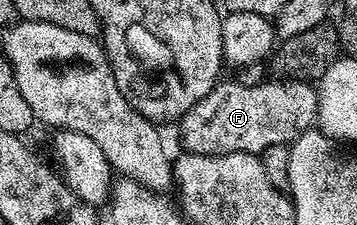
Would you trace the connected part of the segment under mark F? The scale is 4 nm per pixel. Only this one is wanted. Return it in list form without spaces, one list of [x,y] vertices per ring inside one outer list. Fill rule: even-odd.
[[[229,78],[223,82],[217,82],[185,116],[180,117],[180,140],[183,151],[202,154],[203,156],[221,156],[222,154],[234,154],[235,152],[254,152],[261,154],[267,147],[275,144],[290,145],[299,138],[302,133],[313,127],[317,119],[317,89],[311,83],[302,80],[290,80],[271,84],[265,82],[246,86]]]

